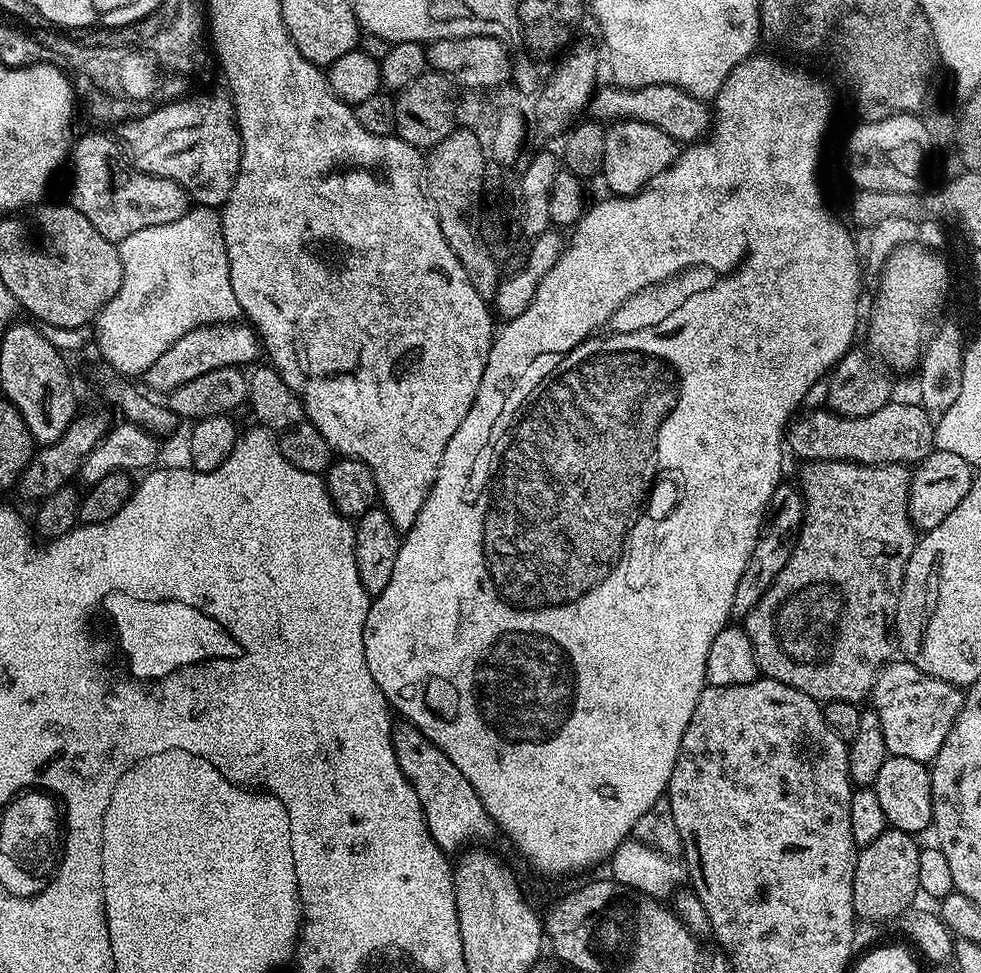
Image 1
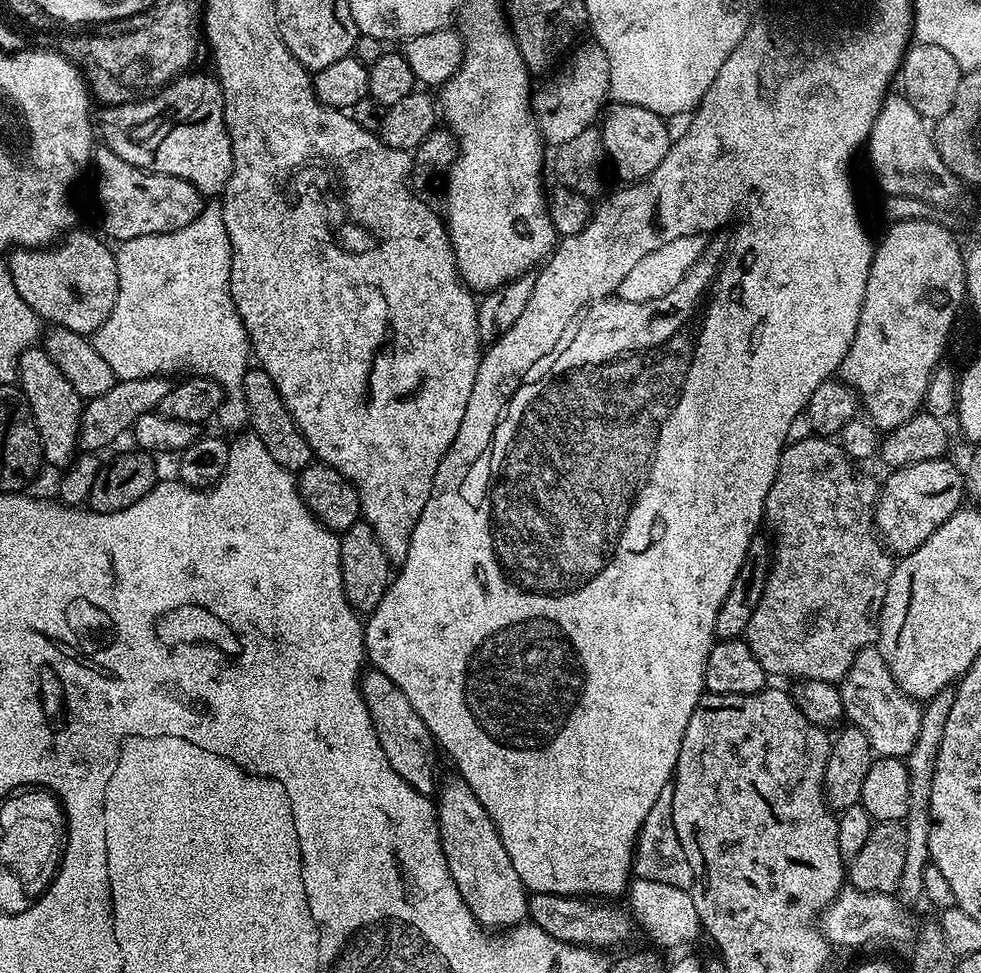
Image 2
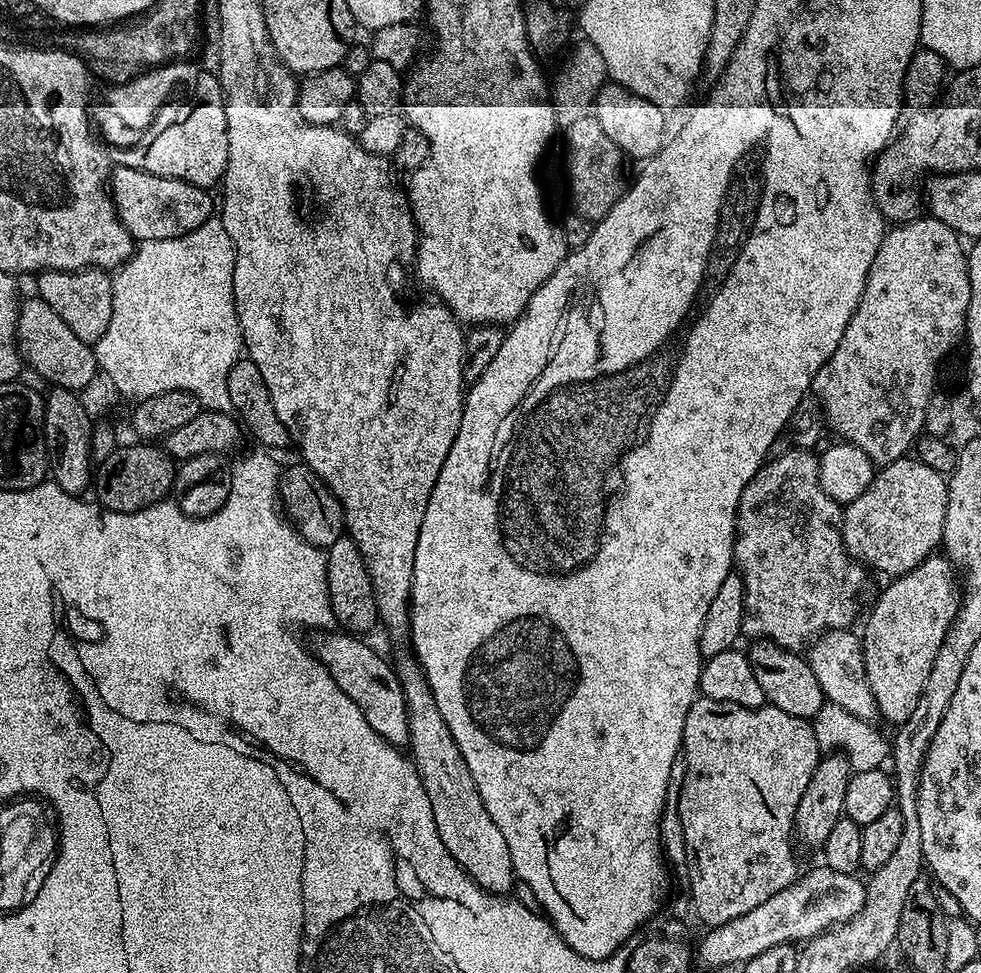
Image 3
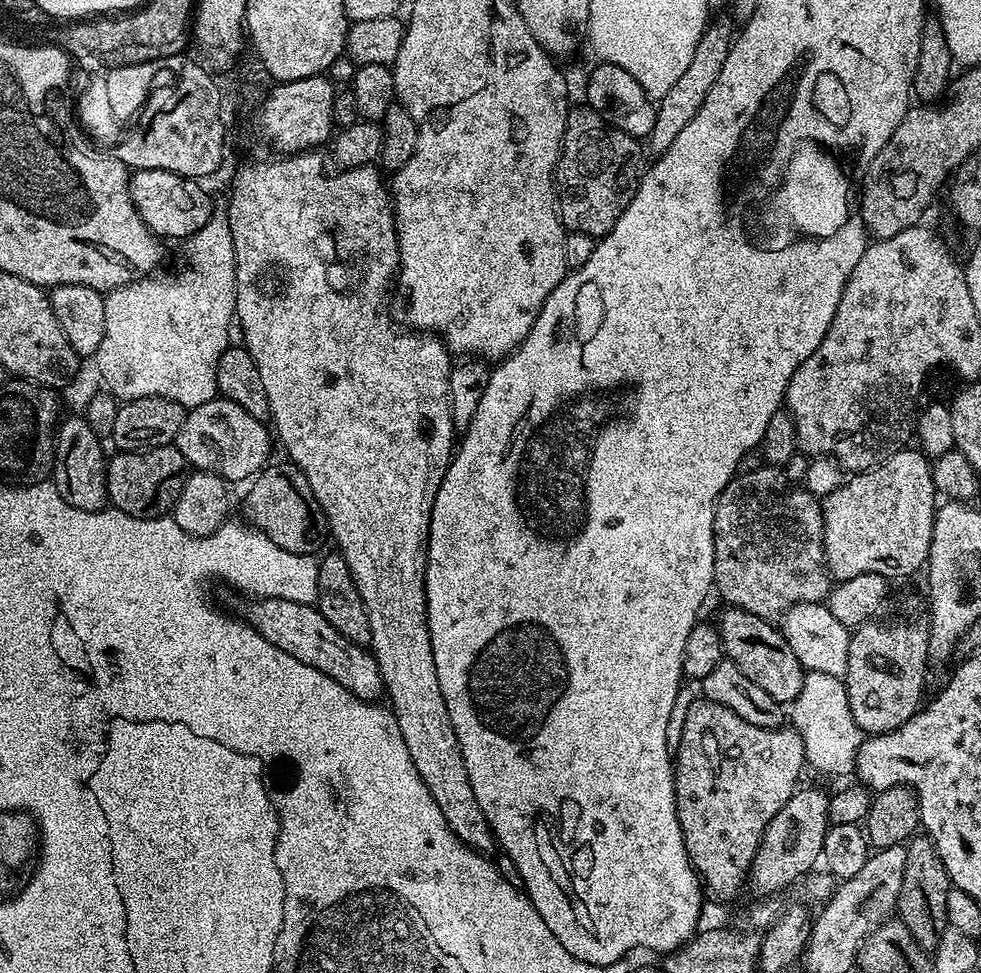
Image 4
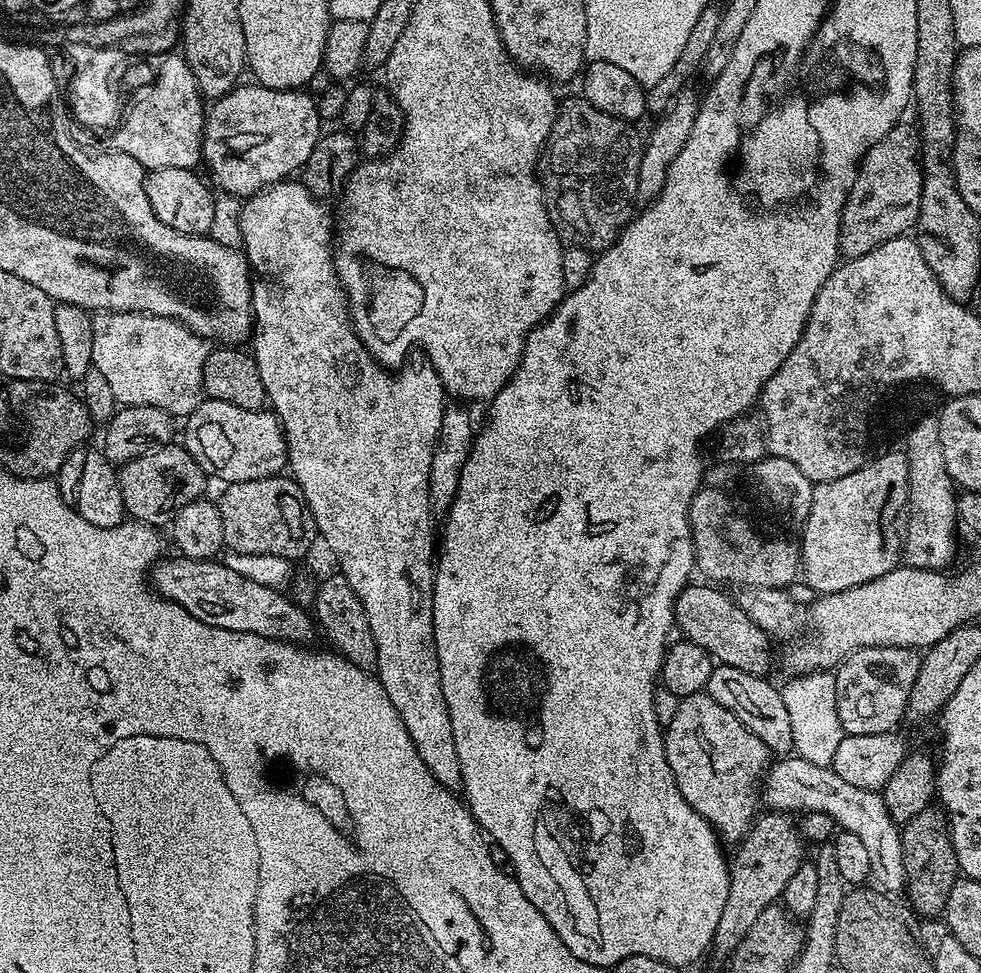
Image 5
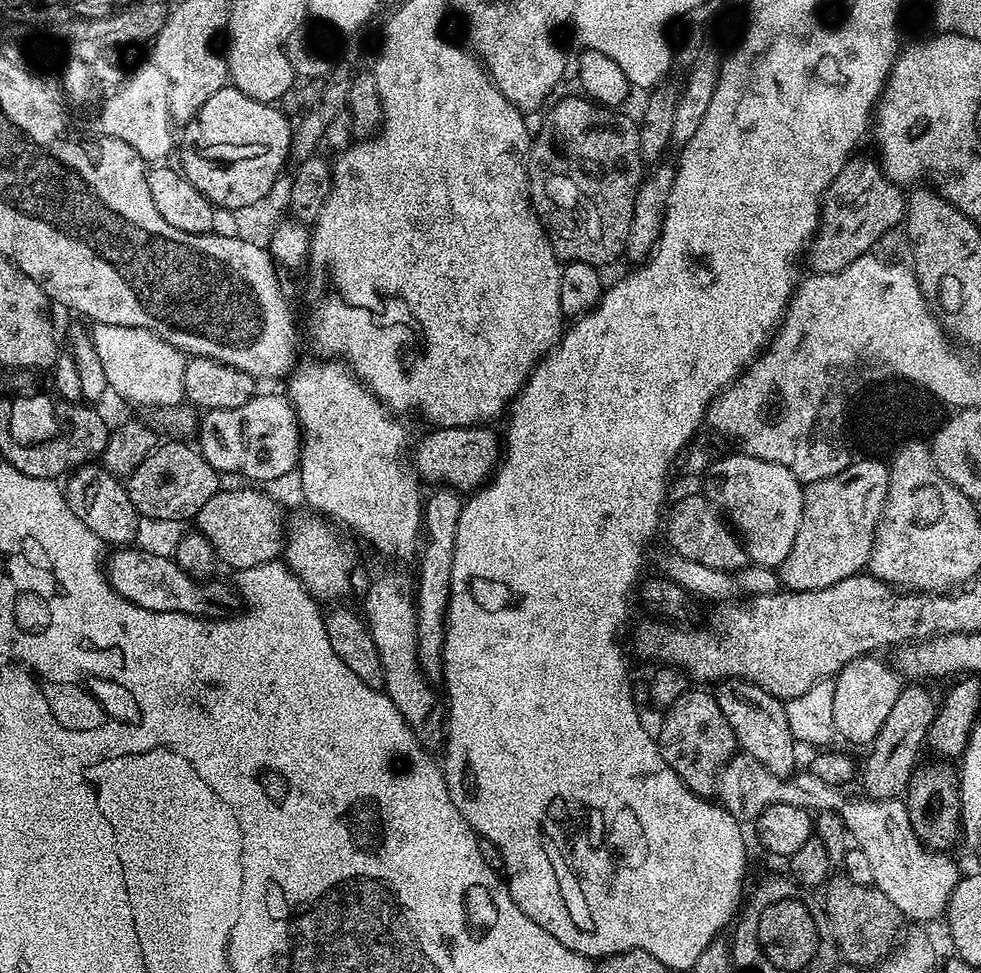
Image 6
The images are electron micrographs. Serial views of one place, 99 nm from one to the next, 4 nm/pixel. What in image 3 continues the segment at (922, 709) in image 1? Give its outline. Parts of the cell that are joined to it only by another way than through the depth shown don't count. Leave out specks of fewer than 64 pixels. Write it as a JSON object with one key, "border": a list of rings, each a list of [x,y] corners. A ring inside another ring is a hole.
{"border":[[[833,630],[824,633],[807,649],[806,659],[814,670],[814,678],[818,678],[818,686],[822,686],[827,703],[842,706],[850,714],[872,722],[878,716],[876,703],[870,690],[870,682],[866,678],[864,646],[861,637],[857,633],[855,636],[854,633],[852,630]]]}

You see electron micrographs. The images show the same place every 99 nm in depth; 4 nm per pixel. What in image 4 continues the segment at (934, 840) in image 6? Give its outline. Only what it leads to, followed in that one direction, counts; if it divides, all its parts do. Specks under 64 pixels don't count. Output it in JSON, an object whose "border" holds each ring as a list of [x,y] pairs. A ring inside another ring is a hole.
{"border":[[[917,834],[906,844],[906,870],[902,870],[902,890],[898,894],[898,919],[910,930],[914,942],[926,950],[935,950],[938,938],[948,929],[947,896],[952,891],[952,879],[938,858],[934,842],[926,834]]]}

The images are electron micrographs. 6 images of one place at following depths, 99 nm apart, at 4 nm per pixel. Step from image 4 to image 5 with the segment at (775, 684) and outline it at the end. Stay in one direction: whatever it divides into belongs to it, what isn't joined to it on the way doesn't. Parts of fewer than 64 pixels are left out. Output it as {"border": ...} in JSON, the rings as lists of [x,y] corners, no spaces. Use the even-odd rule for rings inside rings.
{"border":[[[689,582],[686,587],[680,591],[676,599],[674,624],[679,631],[680,628],[684,631],[681,632],[683,639],[705,648],[705,650],[711,654],[713,661],[725,664],[726,666],[734,666],[738,670],[746,670],[746,674],[767,677],[769,675],[768,671],[772,668],[773,644],[768,633],[762,631],[761,628],[749,618],[746,610],[738,607],[735,599],[733,599],[731,595],[727,596],[727,594],[724,593],[727,591],[721,590],[719,587],[713,586],[708,582],[700,582],[704,584],[696,583],[697,582]]]}

